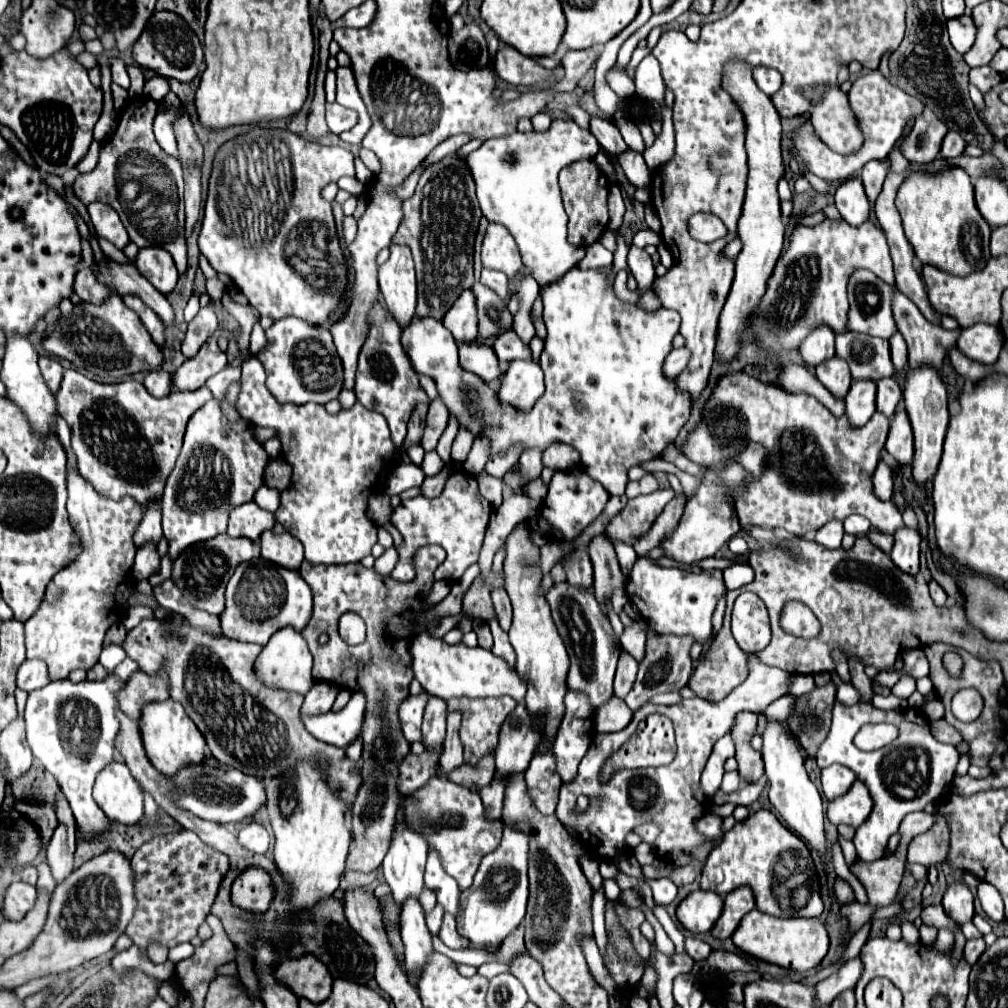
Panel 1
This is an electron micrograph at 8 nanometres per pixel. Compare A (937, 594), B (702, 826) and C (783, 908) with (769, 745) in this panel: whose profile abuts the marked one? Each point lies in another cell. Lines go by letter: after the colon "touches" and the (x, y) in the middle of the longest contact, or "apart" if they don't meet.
A: apart
B: apart
C: touches (798, 835)

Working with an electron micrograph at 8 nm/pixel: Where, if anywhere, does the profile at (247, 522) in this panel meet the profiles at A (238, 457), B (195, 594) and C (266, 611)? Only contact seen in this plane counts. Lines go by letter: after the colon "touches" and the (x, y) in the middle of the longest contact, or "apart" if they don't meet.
A: touches (232, 509)
B: touches (242, 536)
C: apart

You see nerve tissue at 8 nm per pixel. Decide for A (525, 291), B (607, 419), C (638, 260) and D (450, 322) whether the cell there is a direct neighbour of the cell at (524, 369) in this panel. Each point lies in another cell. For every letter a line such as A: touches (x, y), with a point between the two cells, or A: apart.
A: apart
B: touches (536, 400)
C: apart
D: apart

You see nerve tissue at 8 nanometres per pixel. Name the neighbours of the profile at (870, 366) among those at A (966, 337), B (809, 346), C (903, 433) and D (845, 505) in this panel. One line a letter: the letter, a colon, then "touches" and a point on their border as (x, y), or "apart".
A: apart
B: touches (835, 343)
C: apart
D: apart

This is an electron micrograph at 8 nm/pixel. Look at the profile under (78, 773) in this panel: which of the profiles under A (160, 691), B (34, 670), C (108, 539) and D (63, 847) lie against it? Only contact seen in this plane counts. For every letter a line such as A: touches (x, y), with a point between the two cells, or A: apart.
A: touches (118, 698)
B: touches (40, 688)
C: touches (58, 680)
D: touches (70, 807)

